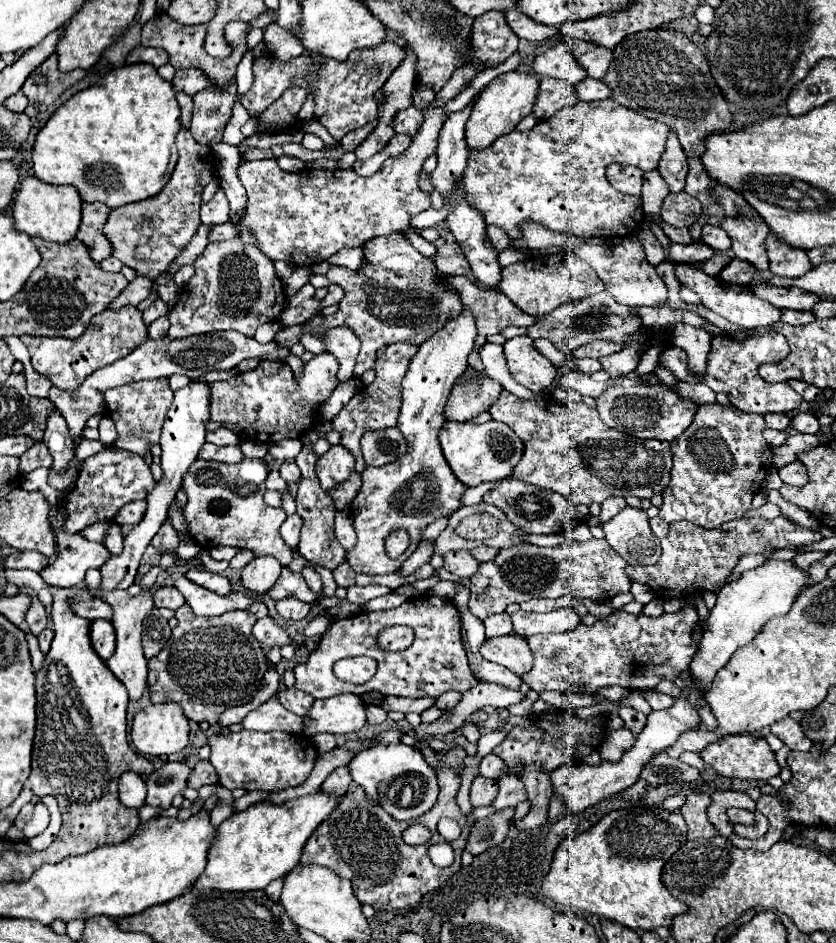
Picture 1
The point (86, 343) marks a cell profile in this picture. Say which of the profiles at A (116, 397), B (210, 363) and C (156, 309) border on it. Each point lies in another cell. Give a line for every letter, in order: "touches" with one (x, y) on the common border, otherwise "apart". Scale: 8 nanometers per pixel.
A: apart
B: touches (99, 368)
C: touches (143, 320)

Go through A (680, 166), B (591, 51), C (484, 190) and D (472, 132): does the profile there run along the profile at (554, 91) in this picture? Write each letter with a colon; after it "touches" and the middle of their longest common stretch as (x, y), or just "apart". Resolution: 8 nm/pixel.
A: apart
B: apart
C: touches (558, 111)
D: touches (536, 95)

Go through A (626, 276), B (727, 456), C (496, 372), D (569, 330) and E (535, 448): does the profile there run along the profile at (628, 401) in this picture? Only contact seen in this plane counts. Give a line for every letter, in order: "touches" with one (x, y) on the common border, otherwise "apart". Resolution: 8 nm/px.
A: apart
B: touches (688, 425)
C: apart
D: apart
E: touches (626, 433)

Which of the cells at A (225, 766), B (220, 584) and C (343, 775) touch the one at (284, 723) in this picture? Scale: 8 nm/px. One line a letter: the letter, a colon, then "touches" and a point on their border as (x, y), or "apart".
A: touches (272, 730)
B: apart
C: apart

